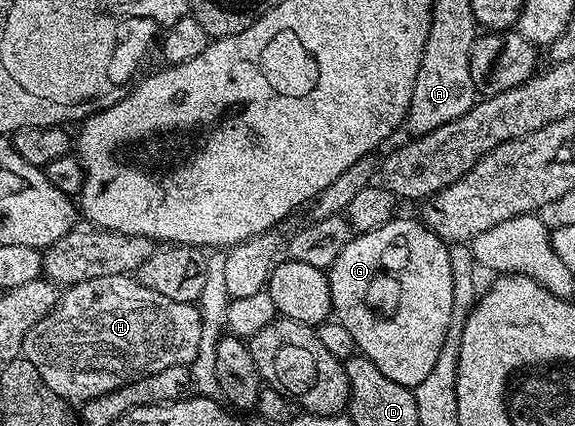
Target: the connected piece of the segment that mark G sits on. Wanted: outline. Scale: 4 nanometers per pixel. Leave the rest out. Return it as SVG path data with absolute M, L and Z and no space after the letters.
M396 216L380 228L351 237L329 266L328 273L333 317L352 332L352 340L356 340L359 351L372 360L388 380L413 388L436 368L436 360L444 348L452 313L453 282L447 243L425 221L413 222L402 217Z

